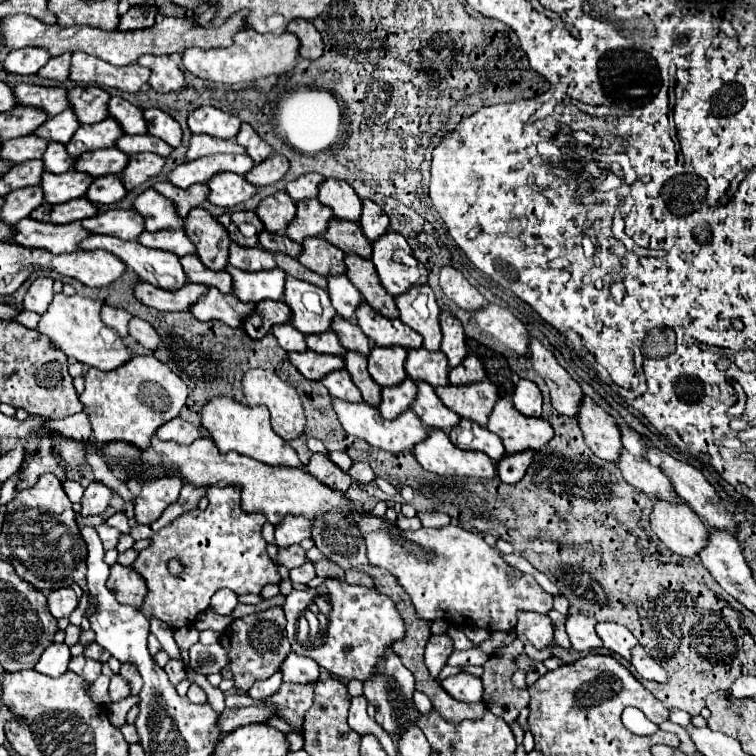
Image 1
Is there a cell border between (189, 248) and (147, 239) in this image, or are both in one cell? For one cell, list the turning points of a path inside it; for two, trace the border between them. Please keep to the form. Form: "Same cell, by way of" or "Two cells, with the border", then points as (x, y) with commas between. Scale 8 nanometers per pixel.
Same cell, by way of (157, 244)

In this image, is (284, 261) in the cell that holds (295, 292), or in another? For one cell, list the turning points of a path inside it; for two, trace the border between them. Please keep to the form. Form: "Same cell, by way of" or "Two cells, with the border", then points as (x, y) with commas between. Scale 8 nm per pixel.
Two cells, with the border (289, 275), (328, 291)

